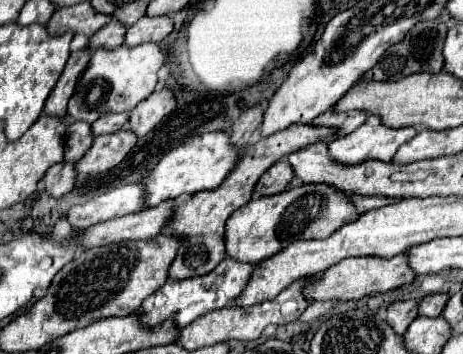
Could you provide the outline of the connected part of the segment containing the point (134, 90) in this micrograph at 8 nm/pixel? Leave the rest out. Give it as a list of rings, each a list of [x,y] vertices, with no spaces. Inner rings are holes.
[[[142,43],[136,47],[120,45],[118,49],[96,49],[78,81],[78,89],[68,103],[68,115],[74,121],[94,123],[106,113],[130,113],[142,99],[146,99],[156,83],[158,69],[164,65],[164,53],[158,43]]]

